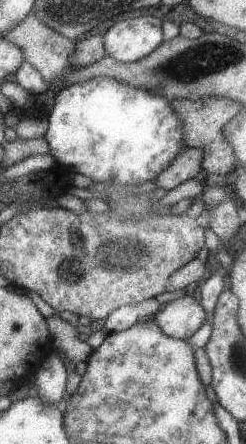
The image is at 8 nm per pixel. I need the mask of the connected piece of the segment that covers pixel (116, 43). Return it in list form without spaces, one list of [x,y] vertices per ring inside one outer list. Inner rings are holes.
[[[154,16],[120,20],[103,35],[103,51],[119,62],[135,62],[162,42],[162,21]]]

